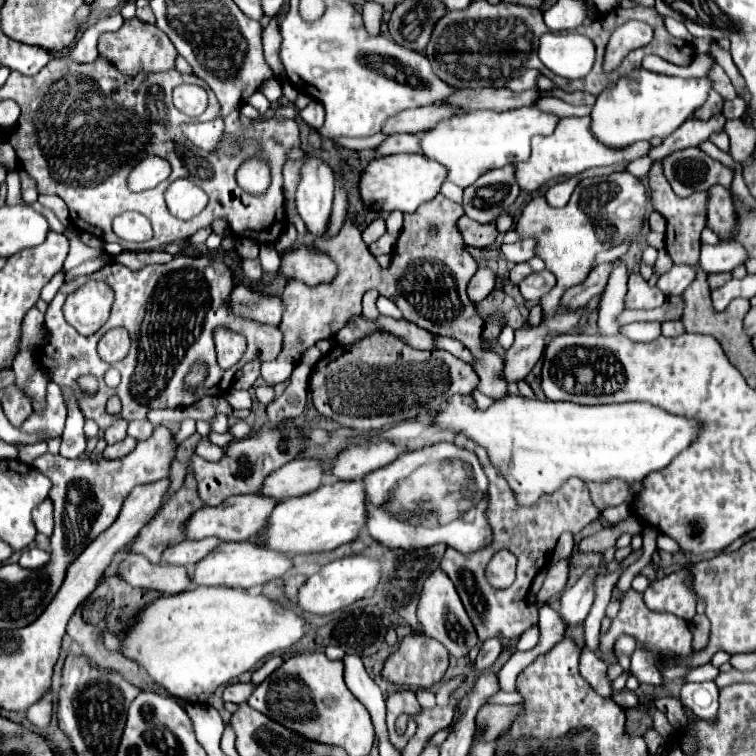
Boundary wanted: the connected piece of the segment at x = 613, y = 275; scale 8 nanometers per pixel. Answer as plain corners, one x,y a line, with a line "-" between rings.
616,260
614,268
610,272
606,290
604,290
602,300
600,300
600,318
598,318
600,334
606,334
606,336
618,334
620,326
616,326
616,316
624,310
626,282
628,282
626,262
624,260

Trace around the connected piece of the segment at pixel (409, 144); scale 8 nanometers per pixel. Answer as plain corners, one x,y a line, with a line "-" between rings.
390,134
380,146
374,148
378,156
388,156
388,154
400,154
400,152
420,152
420,142
418,134

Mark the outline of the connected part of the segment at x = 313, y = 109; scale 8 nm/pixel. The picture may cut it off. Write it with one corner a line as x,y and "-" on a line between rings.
312,100
304,110
300,110
299,115
306,124
316,130
320,130
324,124
324,106
318,100

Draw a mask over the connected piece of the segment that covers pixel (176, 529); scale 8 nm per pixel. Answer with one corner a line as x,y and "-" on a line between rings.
192,470
188,472
186,480
184,480
184,486
174,492
168,502
160,508
160,512
146,524
146,528
136,536
136,540
128,546
130,552
136,552
136,554
142,554
144,558
148,558
152,564
160,562
160,556
164,552
164,548
176,544
176,542
182,542
184,540
184,524
188,520
188,516
192,516
192,512
196,512
198,508
202,508
204,502
200,500
198,496
198,490
196,490
196,480
194,480
194,474

